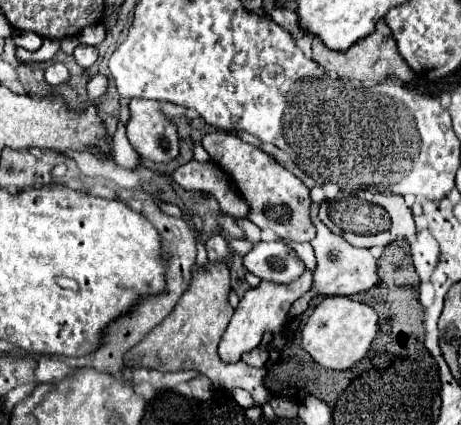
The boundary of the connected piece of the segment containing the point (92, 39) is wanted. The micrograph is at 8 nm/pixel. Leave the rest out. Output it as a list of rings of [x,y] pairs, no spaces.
[[[98,23],[98,25],[94,25],[94,27],[86,27],[82,33],[80,33],[80,43],[84,43],[84,45],[100,45],[102,41],[104,41],[104,37],[106,37],[106,29],[104,29],[104,25],[102,23]]]

